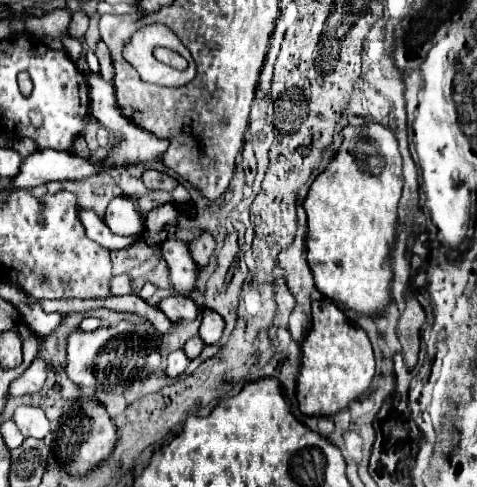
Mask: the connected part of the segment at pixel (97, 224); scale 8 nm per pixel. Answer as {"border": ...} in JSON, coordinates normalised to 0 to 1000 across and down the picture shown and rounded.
{"border":[[[168,431],[164,435],[164,448],[180,472],[180,485],[205,501],[214,501],[218,509],[226,513],[252,513],[252,509],[264,509],[281,497],[294,493],[298,480],[281,480],[281,485],[247,485],[247,480],[235,480],[226,472],[226,464],[218,460],[214,448],[205,448],[197,435],[189,431]]]}

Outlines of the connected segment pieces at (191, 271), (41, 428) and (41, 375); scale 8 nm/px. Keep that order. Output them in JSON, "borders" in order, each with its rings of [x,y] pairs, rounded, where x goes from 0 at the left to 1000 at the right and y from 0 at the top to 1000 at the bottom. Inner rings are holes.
{"borders":[[[[348,489],[335,501],[335,526],[348,534],[356,554],[356,575],[365,583],[365,595],[382,608],[390,608],[411,579],[415,546],[394,522],[390,497],[377,497],[369,489]]],[[[38,834],[29,842],[29,858],[34,875],[42,879],[42,887],[59,899],[92,899],[105,887],[105,867],[96,858],[96,850],[75,838],[75,834]]],[[[75,735],[55,764],[29,780],[29,789],[21,789],[21,813],[50,813],[50,809],[71,809],[84,805],[96,780],[96,743]]]]}

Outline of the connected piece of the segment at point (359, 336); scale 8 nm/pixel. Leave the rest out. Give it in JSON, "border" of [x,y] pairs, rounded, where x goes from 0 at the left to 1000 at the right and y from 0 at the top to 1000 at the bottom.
{"border":[[[658,616],[654,620],[654,665],[646,674],[646,686],[629,710],[629,764],[621,772],[621,817],[629,846],[642,854],[654,850],[704,850],[721,842],[738,821],[746,821],[755,809],[763,809],[784,776],[788,764],[788,743],[784,743],[784,723],[776,710],[776,698],[767,682],[692,616]]]}

